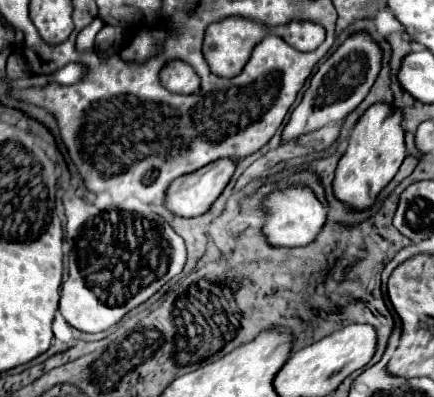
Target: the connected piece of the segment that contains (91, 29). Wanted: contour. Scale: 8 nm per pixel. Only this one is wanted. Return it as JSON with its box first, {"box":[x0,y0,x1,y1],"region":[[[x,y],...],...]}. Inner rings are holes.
{"box":[77,17,105,51],"region":[[[95,17],[79,35],[77,35],[77,47],[79,47],[79,51],[89,51],[93,45],[95,45],[95,35],[99,33],[99,29],[103,27],[105,23],[99,19],[99,17]]]}

